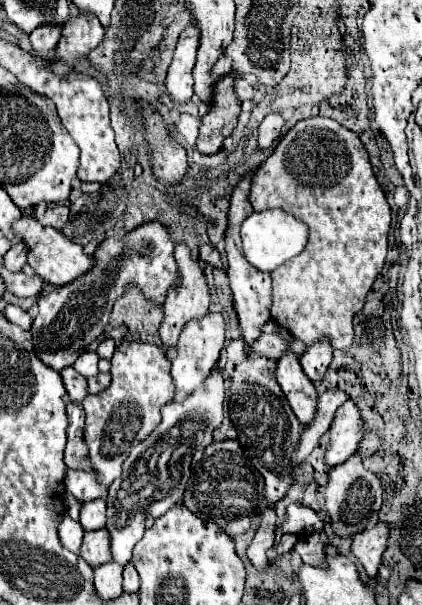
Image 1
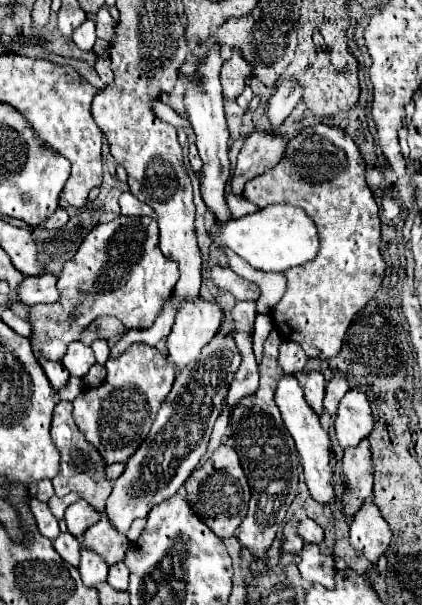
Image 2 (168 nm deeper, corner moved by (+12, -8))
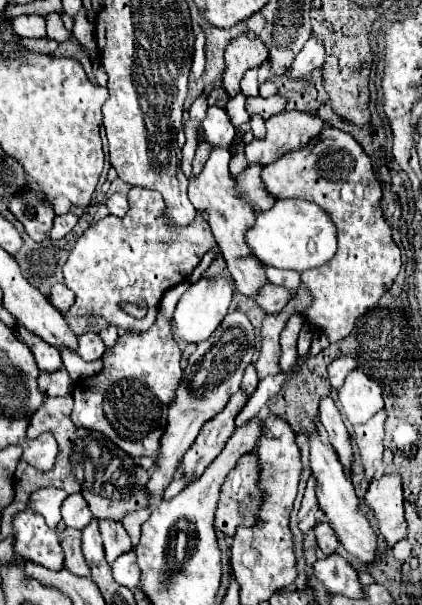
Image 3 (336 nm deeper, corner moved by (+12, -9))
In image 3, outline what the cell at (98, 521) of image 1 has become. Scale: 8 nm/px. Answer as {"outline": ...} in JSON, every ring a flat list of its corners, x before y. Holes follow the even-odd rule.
{"outline":[[68,495,62,503,62,519,66,527,84,529,84,525,88,525,94,519,94,515,80,495]]}

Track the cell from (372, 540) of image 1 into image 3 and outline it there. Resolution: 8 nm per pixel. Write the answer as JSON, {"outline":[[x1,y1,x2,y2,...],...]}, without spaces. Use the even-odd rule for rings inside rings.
{"outline":[[382,475,380,479,374,479,368,487,368,493,364,495,364,503,368,509,372,509,386,547,392,547,406,537,400,475]]}

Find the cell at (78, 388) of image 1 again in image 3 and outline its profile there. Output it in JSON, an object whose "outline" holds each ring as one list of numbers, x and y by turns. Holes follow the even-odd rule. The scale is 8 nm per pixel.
{"outline":[[18,323,16,327,16,335,20,337,20,341,24,341,30,351,34,353,34,359,36,359,36,365,40,371,46,371,46,373,54,373,54,371,60,371,64,365,62,365,62,359,60,359,60,353,56,347,48,345,46,341,42,341,40,337,28,333,24,329,24,325]]}

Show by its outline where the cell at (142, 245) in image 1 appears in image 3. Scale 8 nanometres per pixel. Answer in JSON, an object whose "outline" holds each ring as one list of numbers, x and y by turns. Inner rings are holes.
{"outline":[[132,187,128,199,130,211,124,217,104,217,88,227,76,241,64,265,64,285,74,291,76,301,64,315,98,315,124,331,142,333,154,325,162,295,170,287,188,279,204,253,216,247,216,241,202,213,198,213,196,221,182,231,168,227,164,219,164,201,156,191],[140,301,148,305,148,315,144,319,134,319,120,309,120,303]]}

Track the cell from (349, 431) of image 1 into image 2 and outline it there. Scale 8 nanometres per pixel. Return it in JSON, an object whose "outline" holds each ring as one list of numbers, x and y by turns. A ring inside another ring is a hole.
{"outline":[[350,388,338,406,338,418,336,418,338,444,342,448,356,446,364,436,370,434,374,422,376,420,368,396,358,388]]}

